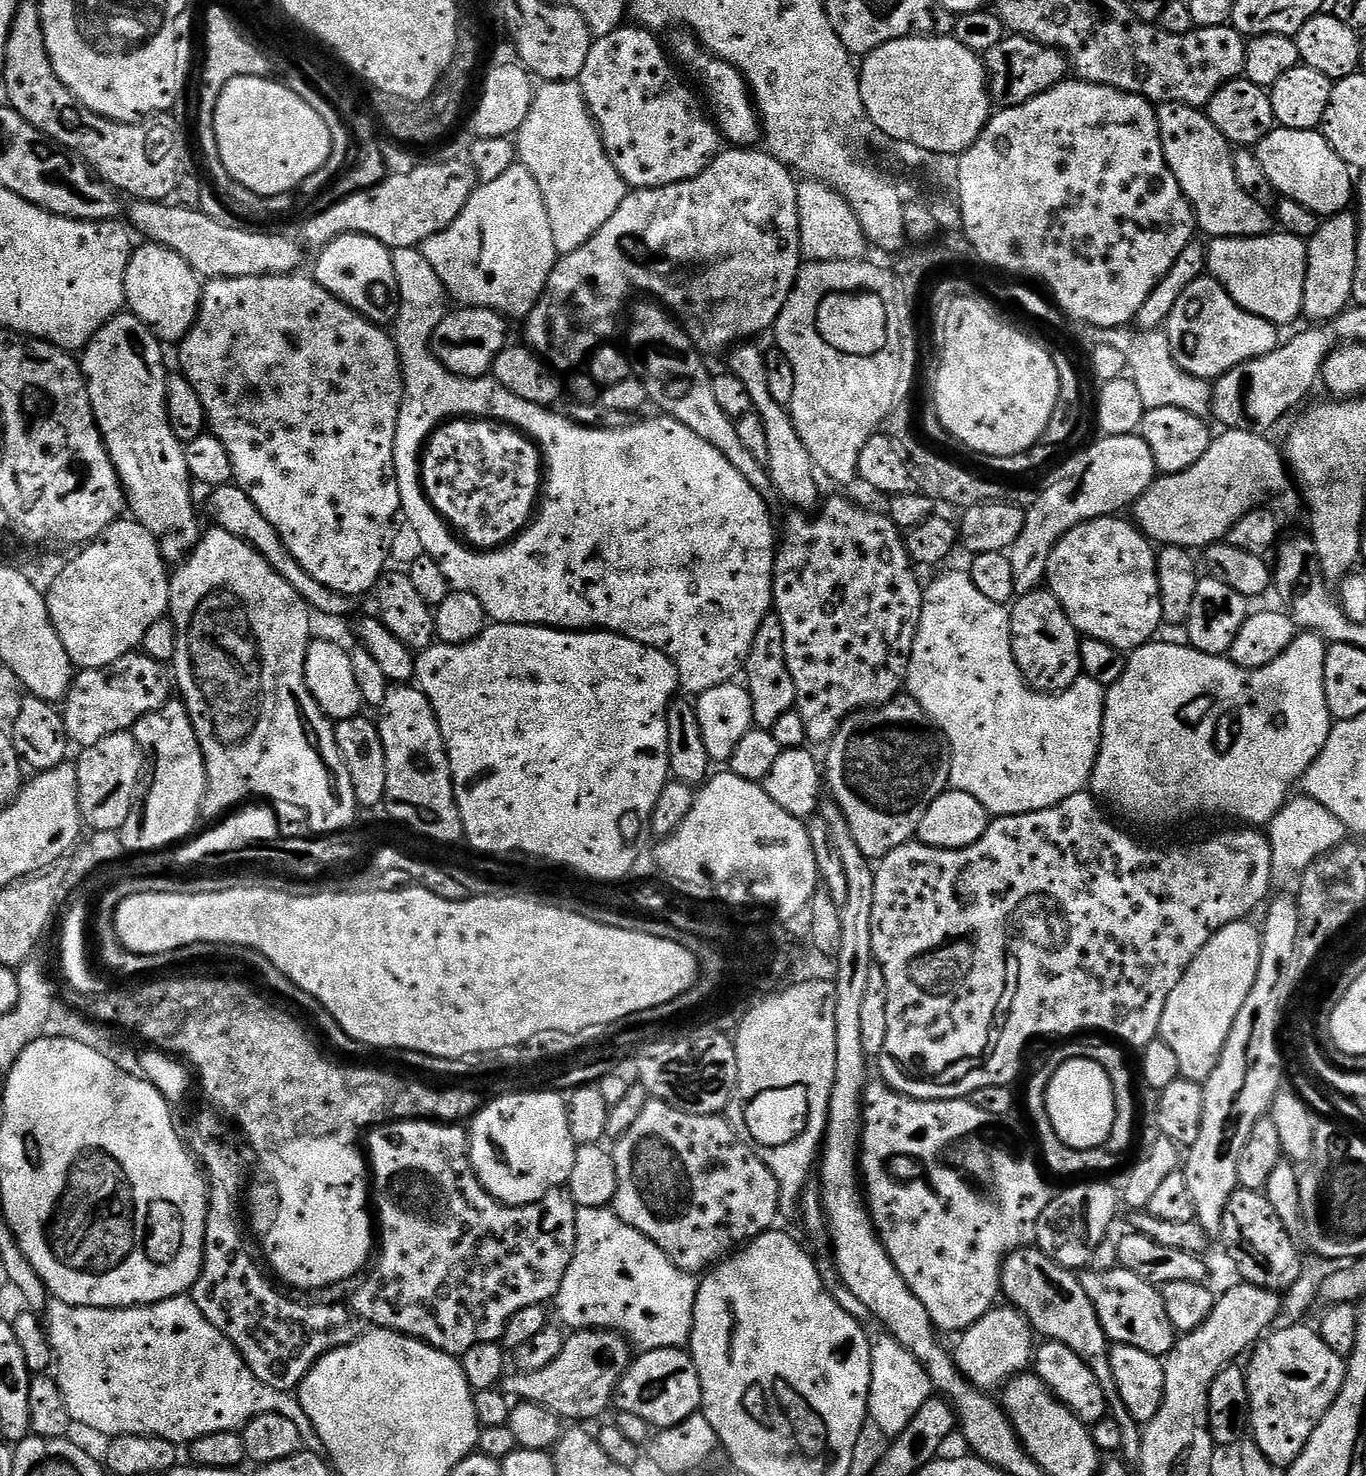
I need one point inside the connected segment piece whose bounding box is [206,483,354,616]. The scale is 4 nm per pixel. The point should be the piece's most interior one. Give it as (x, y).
(229, 506)

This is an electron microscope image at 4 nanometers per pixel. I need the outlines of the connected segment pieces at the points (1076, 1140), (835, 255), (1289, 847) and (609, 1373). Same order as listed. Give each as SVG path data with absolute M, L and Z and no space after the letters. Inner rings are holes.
M1085 1058L1064 1063L1049 1082L1045 1102L1050 1122L1066 1146L1074 1150L1090 1150L1103 1149L1107 1145L1116 1121L1116 1103L1110 1078L1097 1060Z
M804 178L798 184L798 214L800 215L800 250L809 261L854 260L865 255L864 247L870 241L864 234L864 227L850 202L833 185L819 178Z
M1297 796L1297 800L1296 797L1289 799L1266 825L1266 835L1272 851L1272 879L1276 882L1287 876L1299 877L1319 856L1333 852L1350 836L1347 826L1333 812L1326 810L1326 806L1312 800L1311 796Z
M606 1328L576 1330L565 1339L562 1354L558 1354L550 1366L542 1366L542 1370L533 1372L513 1371L513 1376L504 1376L502 1388L509 1397L520 1402L541 1404L565 1421L586 1422L582 1420L592 1420L608 1407L613 1407L616 1388L633 1359L634 1349L620 1333Z

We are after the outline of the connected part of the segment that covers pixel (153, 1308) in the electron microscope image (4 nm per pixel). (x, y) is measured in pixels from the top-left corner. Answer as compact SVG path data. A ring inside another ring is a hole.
M191 1295L175 1296L157 1304L142 1304L139 1308L87 1308L86 1306L70 1306L66 1302L53 1299L46 1309L46 1327L48 1341L52 1344L54 1353L54 1375L58 1386L62 1390L62 1398L66 1398L66 1410L70 1410L70 1418L79 1427L81 1424L82 1427L89 1428L90 1431L97 1432L100 1436L108 1436L107 1438L157 1436L174 1445L187 1446L193 1440L206 1438L206 1434L240 1432L254 1418L258 1418L262 1414L274 1413L281 1414L282 1417L288 1418L294 1426L297 1426L298 1434L302 1437L301 1447L305 1451L314 1453L315 1456L324 1459L328 1457L326 1444L322 1441L322 1437L318 1435L318 1430L314 1429L313 1422L307 1417L306 1410L303 1410L299 1397L292 1392L275 1390L272 1386L266 1386L266 1382L258 1379L250 1370L250 1366L246 1366L242 1354L237 1350L235 1344L230 1342L230 1338L226 1338L226 1334L222 1334L222 1330L215 1328L204 1317L202 1310L198 1310L198 1306L192 1300Z

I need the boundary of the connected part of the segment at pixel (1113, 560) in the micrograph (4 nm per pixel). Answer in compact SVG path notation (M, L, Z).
M1103 516L1071 528L1050 554L1046 584L1058 598L1062 610L1066 610L1077 633L1110 642L1110 646L1131 654L1155 637L1152 635L1162 628L1164 615L1158 590L1157 549L1135 523L1127 524L1120 519L1124 518Z

